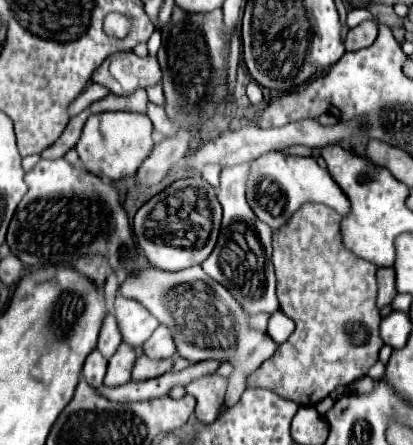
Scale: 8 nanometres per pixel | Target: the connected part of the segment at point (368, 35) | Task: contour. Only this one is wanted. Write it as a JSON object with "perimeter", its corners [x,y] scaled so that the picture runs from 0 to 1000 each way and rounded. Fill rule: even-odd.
{"perimeter":[[[886,47],[872,52],[867,61],[843,70],[838,115],[867,115],[867,110],[881,110],[881,106],[896,106],[906,97],[910,79],[915,79],[910,52],[886,52]]]}

